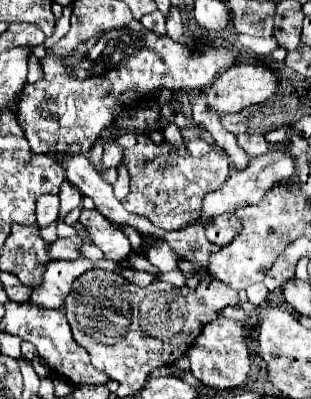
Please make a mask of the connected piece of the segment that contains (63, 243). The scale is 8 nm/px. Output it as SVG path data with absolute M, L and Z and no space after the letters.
M79 236L59 238L57 242L51 244L51 258L55 258L55 260L77 260L77 258L83 258L81 244L83 244L83 240Z

